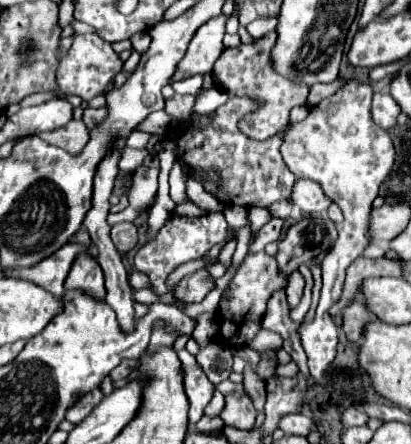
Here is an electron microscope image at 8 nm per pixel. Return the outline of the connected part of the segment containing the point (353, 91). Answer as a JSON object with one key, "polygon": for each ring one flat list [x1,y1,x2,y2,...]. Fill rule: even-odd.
{"polygon":[[349,78,343,82,343,86,329,98,321,100,317,106,313,106,309,110,309,116,299,122,293,124,291,128,285,130,283,134,283,144,281,144,281,154,283,160,287,164,287,168,295,174,297,180,307,178,307,180,315,180,323,186,325,194,343,210,345,222,341,224,339,230,339,238,333,244,333,248,327,252,327,256,321,262,323,268,323,288,321,288,321,300,319,306,315,310,315,320,311,324,299,324,299,338,301,338,301,346,307,354,307,364,309,364,309,374,315,378,315,382,325,388,325,374,329,372,329,366,333,364,333,358,337,354,337,342,339,342,339,334,337,334,337,326,333,322,333,318,329,316,329,308,337,302,337,298,341,296,341,288,343,288,343,280,341,276,345,274,345,268,353,262,353,258,361,256,363,250,369,246,371,238,369,238,369,214,371,214,371,204,377,198,379,186,385,180,385,176,391,172,393,160,395,160,395,148,393,148,393,140,389,136,387,130,379,128,369,114,369,106,371,106,371,96,373,90,369,86,369,82,363,82,359,78]]}

